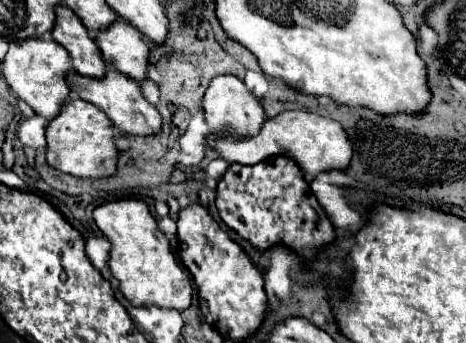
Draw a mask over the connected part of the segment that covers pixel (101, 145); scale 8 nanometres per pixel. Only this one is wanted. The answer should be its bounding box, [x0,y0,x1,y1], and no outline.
[46,99,118,177]

